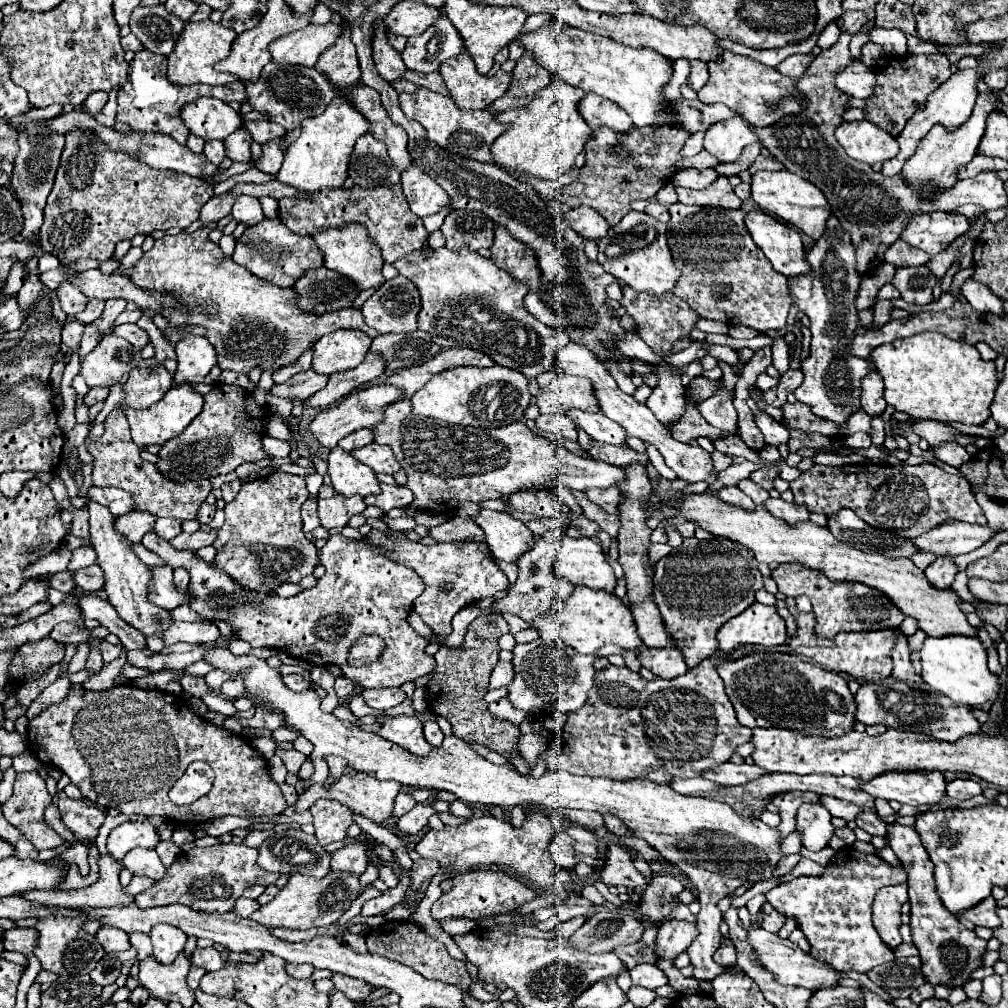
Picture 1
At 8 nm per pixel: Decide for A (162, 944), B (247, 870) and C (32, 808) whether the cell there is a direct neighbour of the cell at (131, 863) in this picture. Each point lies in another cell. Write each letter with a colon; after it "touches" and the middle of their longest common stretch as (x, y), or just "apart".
A: apart
B: touches (163, 877)
C: apart

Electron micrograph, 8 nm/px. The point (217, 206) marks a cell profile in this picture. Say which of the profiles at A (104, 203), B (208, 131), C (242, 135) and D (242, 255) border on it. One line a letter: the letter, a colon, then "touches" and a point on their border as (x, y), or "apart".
A: touches (202, 206)
B: apart
C: apart
D: apart

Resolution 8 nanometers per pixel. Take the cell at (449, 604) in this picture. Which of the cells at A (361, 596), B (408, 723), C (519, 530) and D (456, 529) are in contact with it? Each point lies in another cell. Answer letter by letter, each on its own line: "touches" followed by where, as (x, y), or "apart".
A: touches (400, 563)
B: apart
C: touches (490, 549)
D: touches (460, 540)

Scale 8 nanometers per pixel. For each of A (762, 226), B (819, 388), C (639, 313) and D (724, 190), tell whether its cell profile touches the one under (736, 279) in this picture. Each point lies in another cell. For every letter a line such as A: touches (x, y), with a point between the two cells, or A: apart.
A: touches (761, 249)
B: touches (789, 291)
C: touches (686, 303)
D: touches (708, 206)

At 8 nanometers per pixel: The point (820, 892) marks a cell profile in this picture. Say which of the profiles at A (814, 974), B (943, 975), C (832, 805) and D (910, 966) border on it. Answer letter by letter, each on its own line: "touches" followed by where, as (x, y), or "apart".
A: touches (823, 960)
B: touches (905, 872)
C: apart
D: touches (880, 965)

